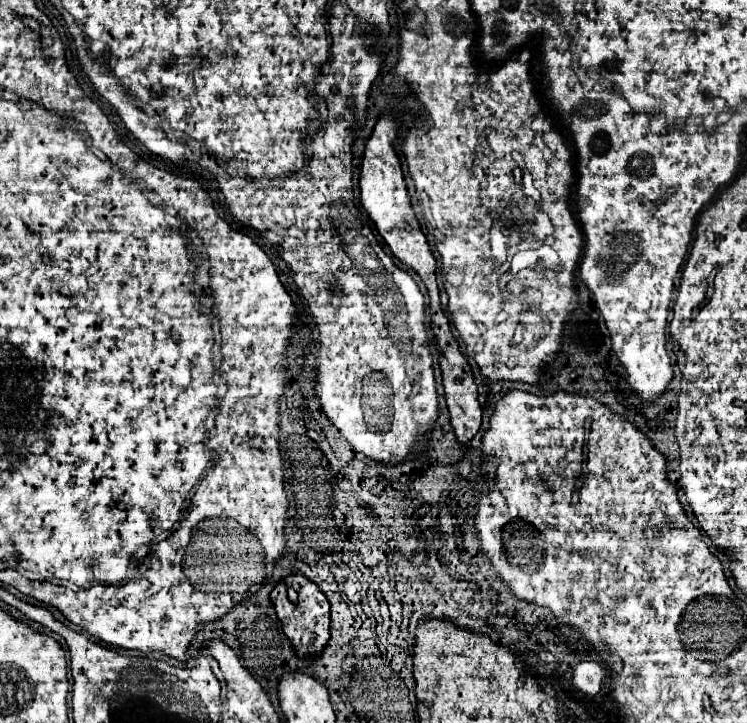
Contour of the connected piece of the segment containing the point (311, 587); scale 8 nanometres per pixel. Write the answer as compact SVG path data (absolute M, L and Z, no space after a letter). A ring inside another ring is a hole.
M289 575L285 581L281 581L273 593L271 593L271 601L275 605L277 617L283 623L283 631L287 635L287 639L291 641L291 647L295 651L297 657L307 659L307 657L319 657L329 641L329 601L327 597L319 591L319 587L315 583L311 583L307 577L303 575ZM287 587L293 587L299 593L299 605L293 605L287 599Z

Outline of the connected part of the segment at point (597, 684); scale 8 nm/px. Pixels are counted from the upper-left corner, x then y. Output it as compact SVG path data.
M581 661L573 673L573 685L583 695L597 695L603 681L607 677L607 669L597 661Z

